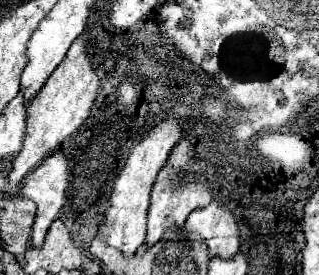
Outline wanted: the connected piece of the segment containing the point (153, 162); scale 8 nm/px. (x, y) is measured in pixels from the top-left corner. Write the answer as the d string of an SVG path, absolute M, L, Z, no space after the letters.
M175 117L165 119L153 131L147 133L143 141L135 145L135 149L129 155L127 165L117 177L117 183L109 195L109 209L103 213L101 225L97 229L97 237L111 243L111 247L119 249L125 257L133 257L135 251L145 243L145 227L147 227L147 209L149 209L149 197L151 187L157 177L157 173L163 169L163 165L169 159L171 149L181 139L181 125Z

